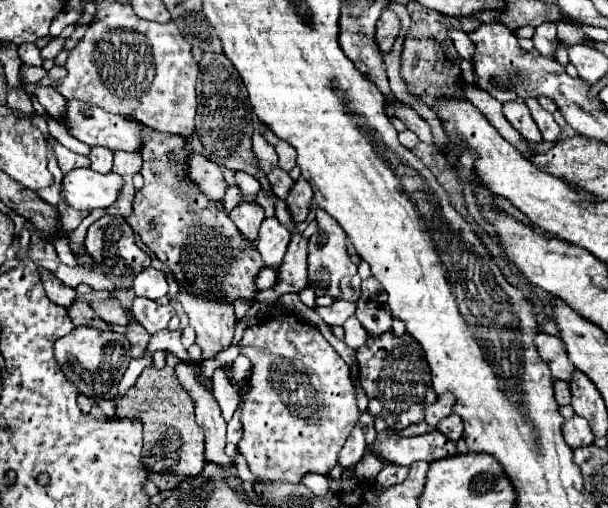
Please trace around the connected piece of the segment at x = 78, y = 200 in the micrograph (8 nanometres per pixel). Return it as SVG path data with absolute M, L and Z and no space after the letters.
M73 169L63 177L63 195L65 203L79 211L107 209L115 203L121 185L121 175L113 171L101 175L91 169Z

